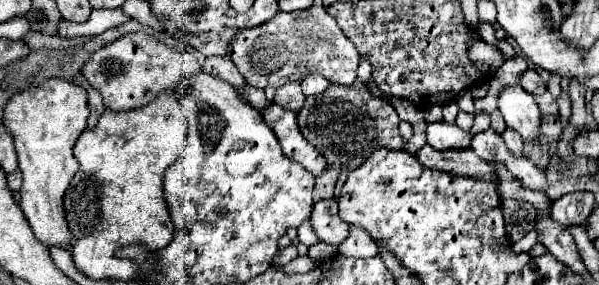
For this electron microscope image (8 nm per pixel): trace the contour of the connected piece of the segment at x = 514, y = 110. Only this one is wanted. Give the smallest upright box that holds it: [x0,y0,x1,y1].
[498,85,542,141]

